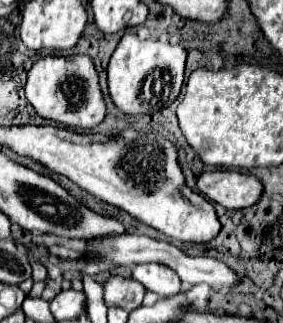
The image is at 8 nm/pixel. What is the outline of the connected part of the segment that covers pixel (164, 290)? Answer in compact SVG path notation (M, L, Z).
M139 264L133 270L133 278L139 280L147 290L159 296L175 296L181 290L181 278L169 266L161 264Z

